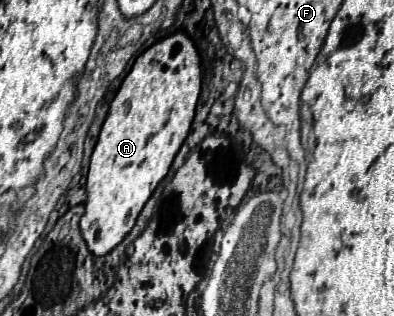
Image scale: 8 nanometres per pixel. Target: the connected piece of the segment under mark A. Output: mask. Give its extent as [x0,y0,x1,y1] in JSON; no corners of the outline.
[80,33,200,257]

